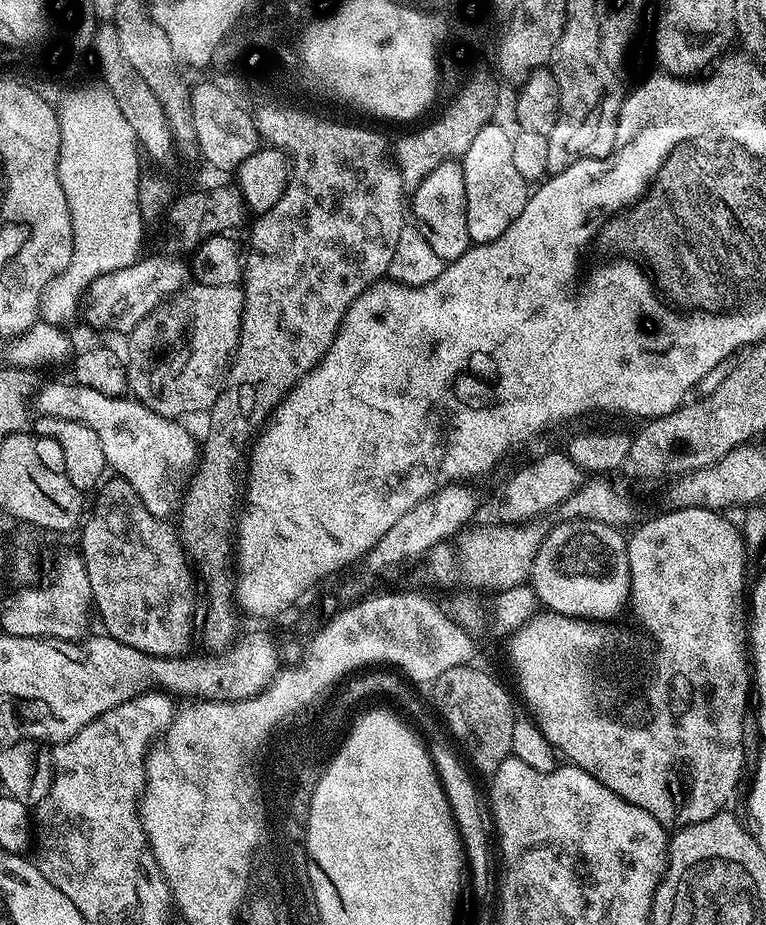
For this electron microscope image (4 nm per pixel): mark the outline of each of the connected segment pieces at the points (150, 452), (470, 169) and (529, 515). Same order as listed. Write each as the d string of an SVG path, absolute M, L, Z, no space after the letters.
M56 380L53 384L41 387L38 392L39 411L45 416L70 418L90 426L90 430L94 430L94 434L98 434L98 439L102 441L102 454L106 454L108 468L115 475L130 482L130 486L134 486L146 510L150 510L150 514L154 514L162 521L167 521L168 516L175 517L179 513L190 477L195 473L198 465L198 440L188 433L188 428L184 425L187 423L156 414L135 398L107 396L98 394L98 390L90 390L90 386L82 386L75 382L67 383L63 384L62 381Z
M490 122L478 130L470 150L462 157L466 182L466 230L470 230L472 244L489 244L502 234L522 214L530 195L530 184L518 174L512 156L513 133L497 122Z
M567 451L548 452L533 464L520 468L504 484L504 497L500 500L500 520L504 526L524 526L535 516L555 513L560 504L566 502L579 490L586 480L586 473L569 458Z

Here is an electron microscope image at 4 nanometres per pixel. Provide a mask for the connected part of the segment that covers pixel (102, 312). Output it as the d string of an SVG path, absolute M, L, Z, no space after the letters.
M163 254L147 256L122 270L100 275L91 283L82 304L82 318L84 316L90 327L98 330L116 328L122 320L123 333L128 334L149 312L189 283L190 268L187 263L179 264L179 259Z

